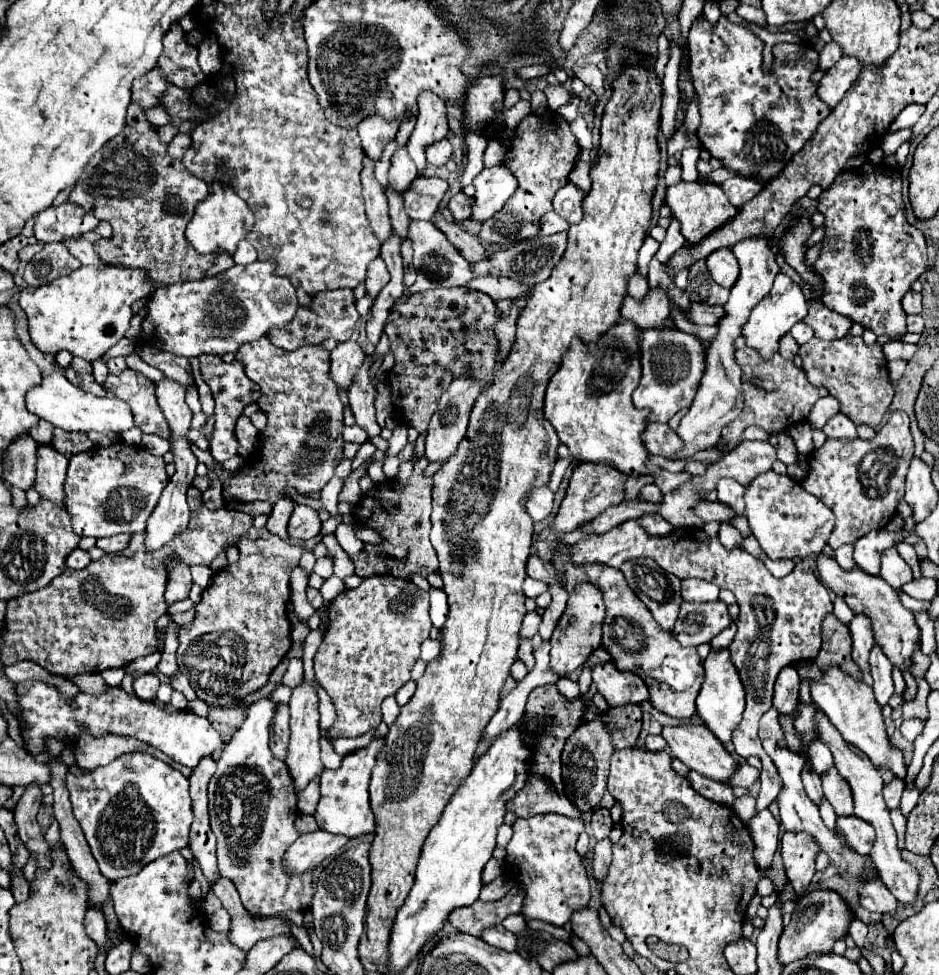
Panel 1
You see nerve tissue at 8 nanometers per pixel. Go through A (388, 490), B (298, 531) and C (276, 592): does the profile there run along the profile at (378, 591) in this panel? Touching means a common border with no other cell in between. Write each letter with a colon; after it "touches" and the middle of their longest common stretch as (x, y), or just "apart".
A: touches (386, 575)
B: apart
C: apart

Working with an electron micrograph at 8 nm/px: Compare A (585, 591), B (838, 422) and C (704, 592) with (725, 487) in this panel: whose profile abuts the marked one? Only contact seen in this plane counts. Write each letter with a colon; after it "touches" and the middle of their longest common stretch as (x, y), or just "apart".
A: apart
B: apart
C: apart

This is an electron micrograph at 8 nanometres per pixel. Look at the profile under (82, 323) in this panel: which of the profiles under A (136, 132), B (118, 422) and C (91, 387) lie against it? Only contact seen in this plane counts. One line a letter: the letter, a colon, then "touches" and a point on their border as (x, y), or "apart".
A: touches (142, 270)
B: touches (30, 334)
C: touches (82, 358)

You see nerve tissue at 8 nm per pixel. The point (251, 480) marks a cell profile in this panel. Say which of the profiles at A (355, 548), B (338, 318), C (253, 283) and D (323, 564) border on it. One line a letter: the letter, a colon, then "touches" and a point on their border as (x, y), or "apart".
A: apart
B: touches (287, 350)
C: touches (249, 341)
D: apart

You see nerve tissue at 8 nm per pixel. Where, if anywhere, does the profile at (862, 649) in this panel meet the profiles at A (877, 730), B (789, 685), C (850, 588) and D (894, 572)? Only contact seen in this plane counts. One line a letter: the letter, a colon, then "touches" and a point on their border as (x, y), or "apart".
A: touches (865, 682)
B: apart
C: touches (871, 625)
D: apart

